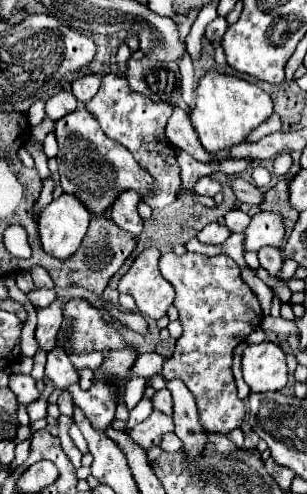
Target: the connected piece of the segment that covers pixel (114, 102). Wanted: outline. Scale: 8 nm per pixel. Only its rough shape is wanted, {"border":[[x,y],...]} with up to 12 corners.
{"border":[[106,73],[84,107],[128,147],[154,187],[140,199],[164,209],[180,167],[164,135],[172,113]]}

